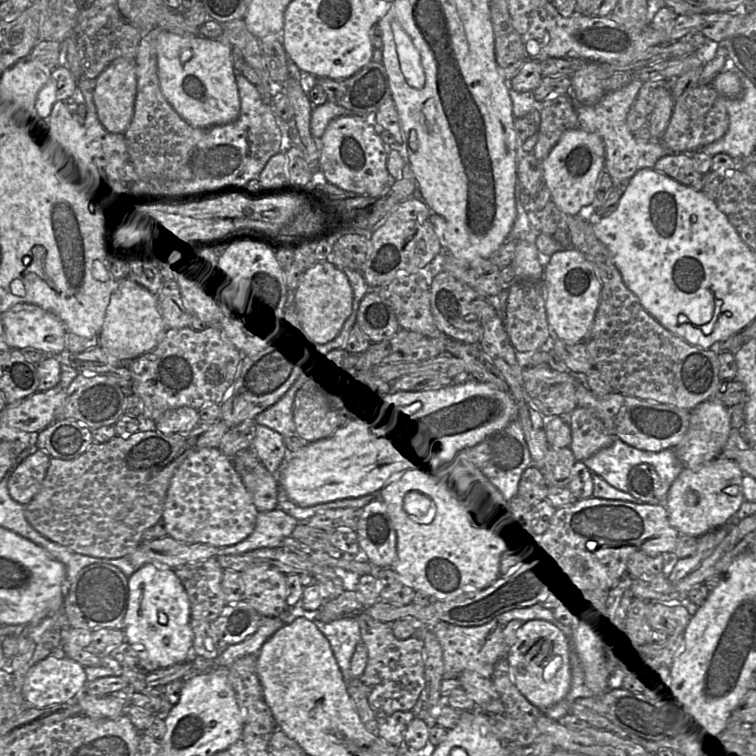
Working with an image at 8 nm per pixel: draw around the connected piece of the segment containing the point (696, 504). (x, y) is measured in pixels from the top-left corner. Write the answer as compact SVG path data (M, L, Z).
M718 456L696 468L685 468L668 491L665 506L670 524L680 535L701 537L733 521L744 502L742 479L744 473L732 460Z

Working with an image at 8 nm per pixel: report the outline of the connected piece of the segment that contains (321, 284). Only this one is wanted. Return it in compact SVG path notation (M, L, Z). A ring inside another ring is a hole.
M317 261L303 271L293 292L293 307L303 338L319 347L333 342L351 314L352 301L352 289L346 275L332 262Z

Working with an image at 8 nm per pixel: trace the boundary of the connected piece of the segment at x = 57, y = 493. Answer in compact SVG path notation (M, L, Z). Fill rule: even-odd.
M221 419L215 422L199 422L199 424L191 431L180 434L166 435L156 429L141 430L132 434L129 437L120 437L116 435L111 440L105 443L92 443L90 447L79 457L73 460L62 460L51 458L47 469L46 476L43 480L39 492L34 498L25 505L25 517L29 524L41 535L47 539L58 543L70 550L82 555L98 557L98 558L121 558L128 556L141 543L141 537L145 530L153 527L159 520L162 519L164 504L167 491L171 479L182 461L192 452L201 448L218 448L225 433L230 427Z

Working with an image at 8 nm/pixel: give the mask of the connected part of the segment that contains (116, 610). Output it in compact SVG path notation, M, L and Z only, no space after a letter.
M92 564L84 567L72 583L68 583L63 605L66 626L91 631L100 628L123 630L123 620L128 606L128 590L128 577L115 566Z

